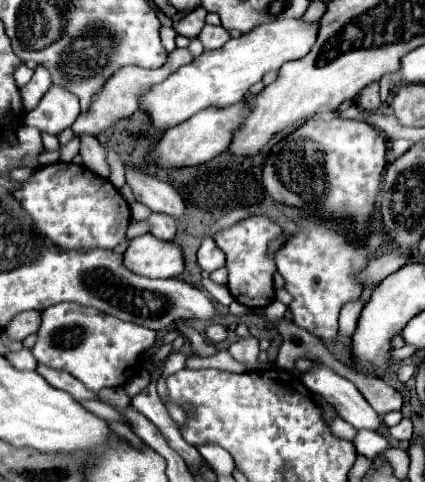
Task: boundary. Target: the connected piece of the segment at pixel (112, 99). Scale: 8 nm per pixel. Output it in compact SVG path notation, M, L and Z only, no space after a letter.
M176 48L174 52L168 54L168 60L162 68L158 70L144 70L140 66L124 66L120 70L116 70L102 86L100 92L96 92L96 96L92 96L90 108L88 112L82 112L76 122L72 124L72 130L76 136L88 134L88 136L100 136L104 130L108 130L110 126L114 126L118 120L132 116L138 110L138 94L144 92L144 88L150 88L152 84L158 84L162 80L166 80L172 72L176 72L180 66L188 64L194 56L190 54L188 48Z

